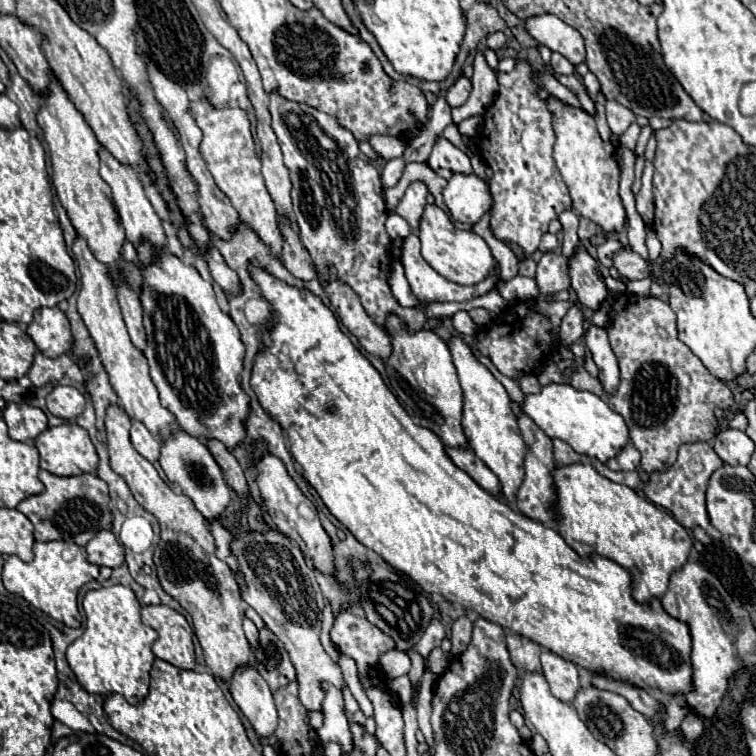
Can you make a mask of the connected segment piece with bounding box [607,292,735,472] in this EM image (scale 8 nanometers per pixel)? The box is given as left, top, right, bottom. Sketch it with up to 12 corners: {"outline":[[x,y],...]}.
{"outline":[[617,294],[609,408],[641,468],[709,442],[735,404],[653,296]]}

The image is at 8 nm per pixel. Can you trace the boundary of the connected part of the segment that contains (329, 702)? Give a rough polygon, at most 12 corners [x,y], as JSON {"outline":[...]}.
{"outline":[[335,686],[323,700],[323,728],[319,740],[353,750],[343,694]]}

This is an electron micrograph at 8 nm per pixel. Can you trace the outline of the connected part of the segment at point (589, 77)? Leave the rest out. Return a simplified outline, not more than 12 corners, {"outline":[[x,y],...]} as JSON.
{"outline":[[591,72],[583,76],[583,84],[593,102],[599,100],[601,84]]}

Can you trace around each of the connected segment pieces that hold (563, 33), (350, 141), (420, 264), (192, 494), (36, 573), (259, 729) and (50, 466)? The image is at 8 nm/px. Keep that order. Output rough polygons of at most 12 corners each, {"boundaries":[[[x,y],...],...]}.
{"boundaries":[[[535,16],[525,28],[539,44],[585,62],[583,36],[557,16]],[[269,96],[301,242],[383,326],[379,172],[331,116]],[[417,234],[403,242],[411,292],[425,302],[467,302],[499,282],[499,266],[479,284],[439,276],[421,256]],[[183,430],[161,442],[171,484],[207,518],[221,518],[231,488],[209,448]],[[35,542],[9,556],[3,584],[69,628],[77,594],[99,576],[83,546]],[[251,664],[229,692],[259,736],[277,728],[271,688]],[[75,422],[35,440],[55,476],[95,474],[99,456]]]}

